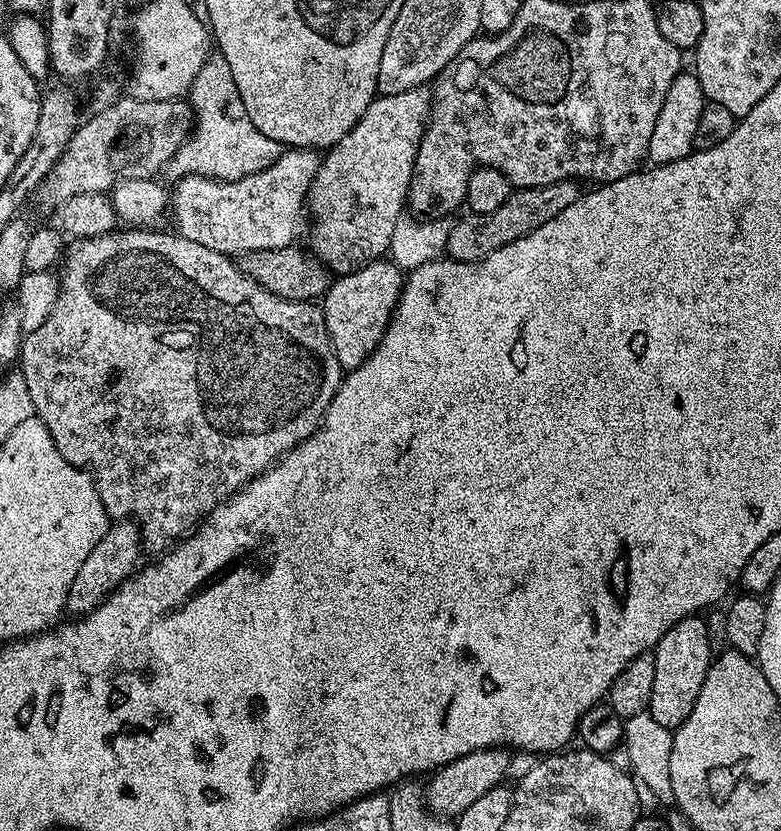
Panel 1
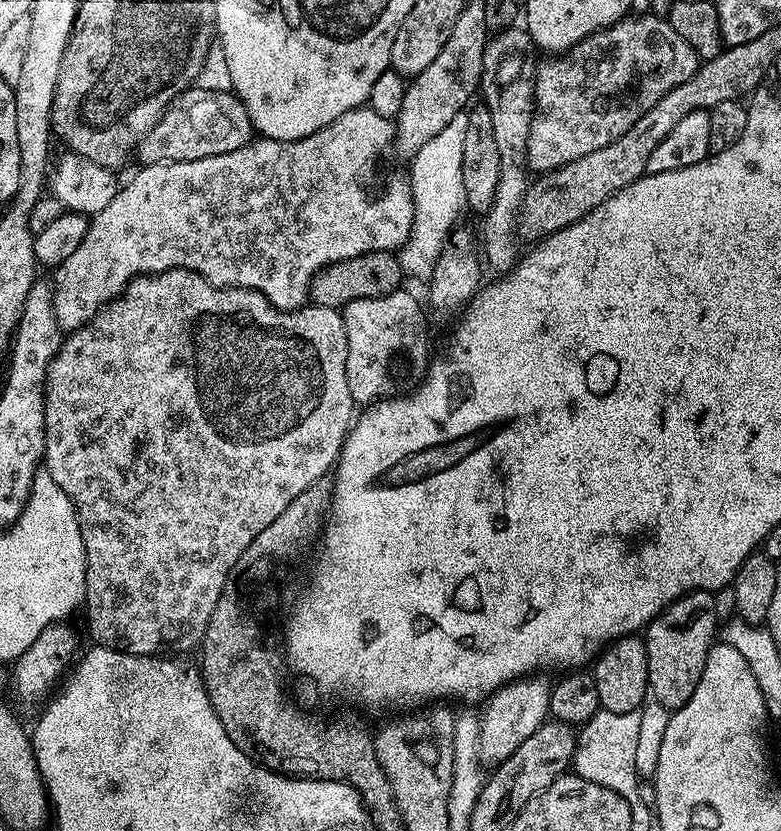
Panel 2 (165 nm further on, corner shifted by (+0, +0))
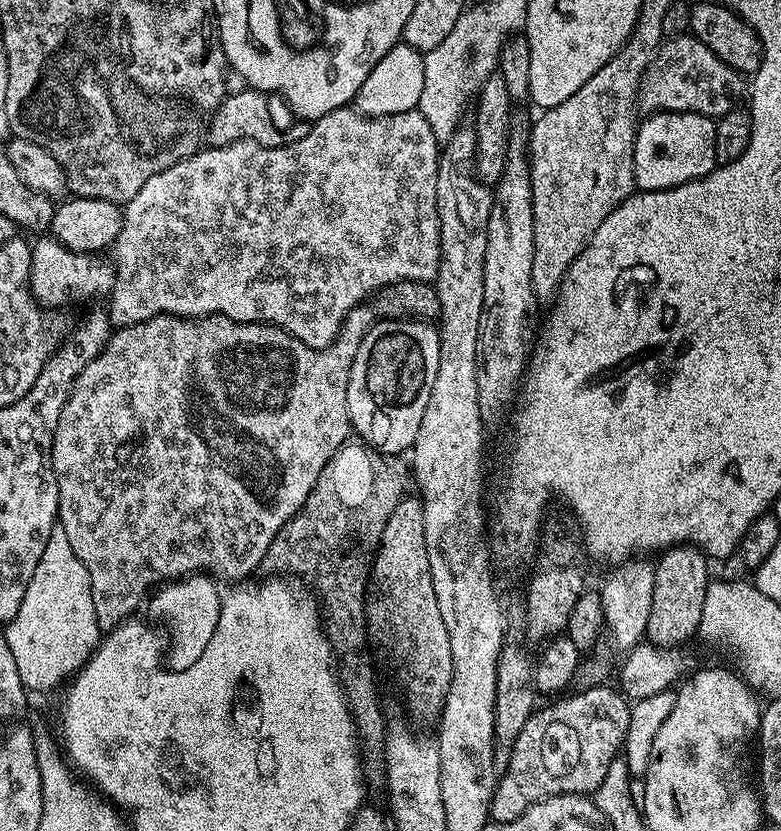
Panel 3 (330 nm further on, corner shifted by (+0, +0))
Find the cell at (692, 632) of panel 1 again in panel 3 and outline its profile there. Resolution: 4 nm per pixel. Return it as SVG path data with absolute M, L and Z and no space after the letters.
M681 546L665 551L659 557L660 561L655 561L654 567L654 602L650 602L650 622L646 622L647 643L659 646L681 646L693 635L699 633L702 622L703 607L706 601L706 592L710 583L708 576L709 557L705 556L699 548L691 546Z

